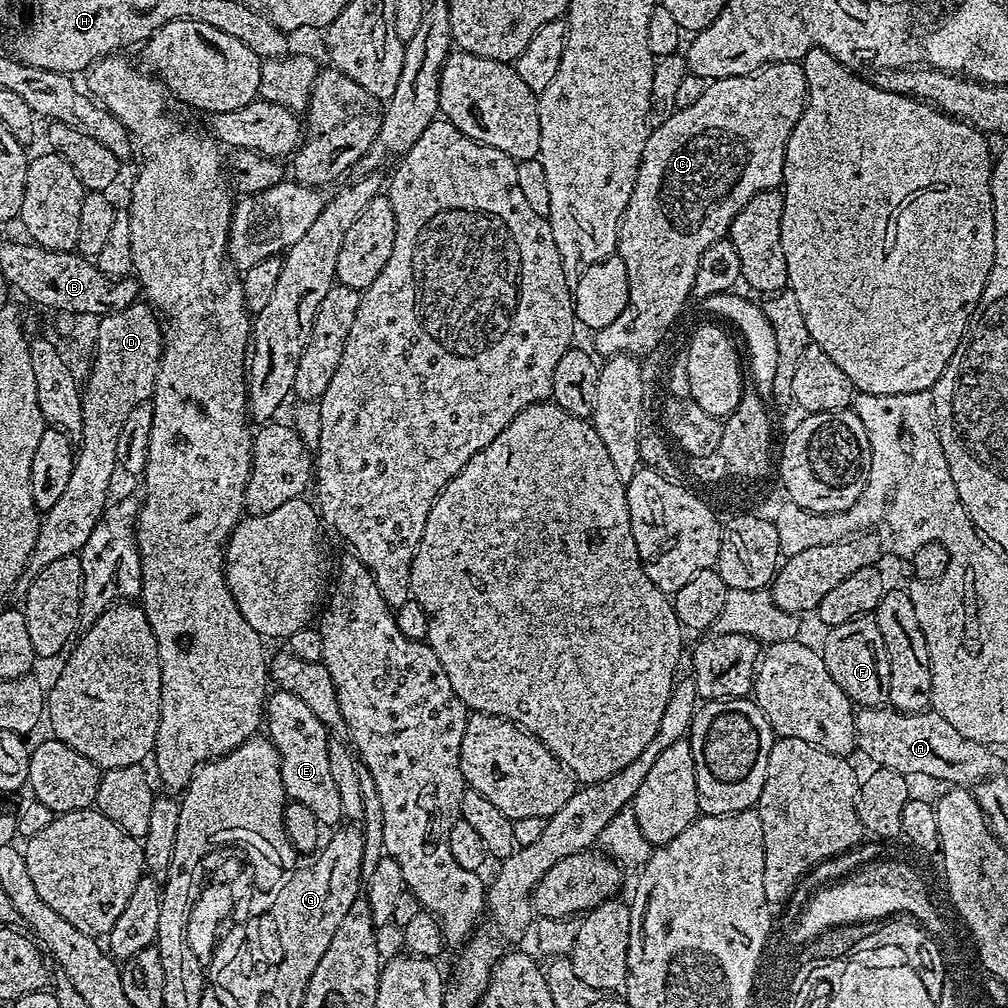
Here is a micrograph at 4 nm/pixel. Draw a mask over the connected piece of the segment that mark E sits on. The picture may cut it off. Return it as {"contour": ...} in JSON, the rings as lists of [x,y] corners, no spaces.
{"contour":[[[279,690],[273,691],[266,701],[266,736],[280,755],[282,786],[286,786],[289,801],[306,806],[306,810],[314,814],[314,818],[321,826],[336,823],[339,825],[344,820],[344,815],[342,814],[342,798],[338,798],[334,777],[330,775],[330,754],[328,753],[330,733],[322,722],[318,722],[316,715],[310,711],[310,706],[306,706],[306,702],[302,702],[302,698],[294,694]]]}

